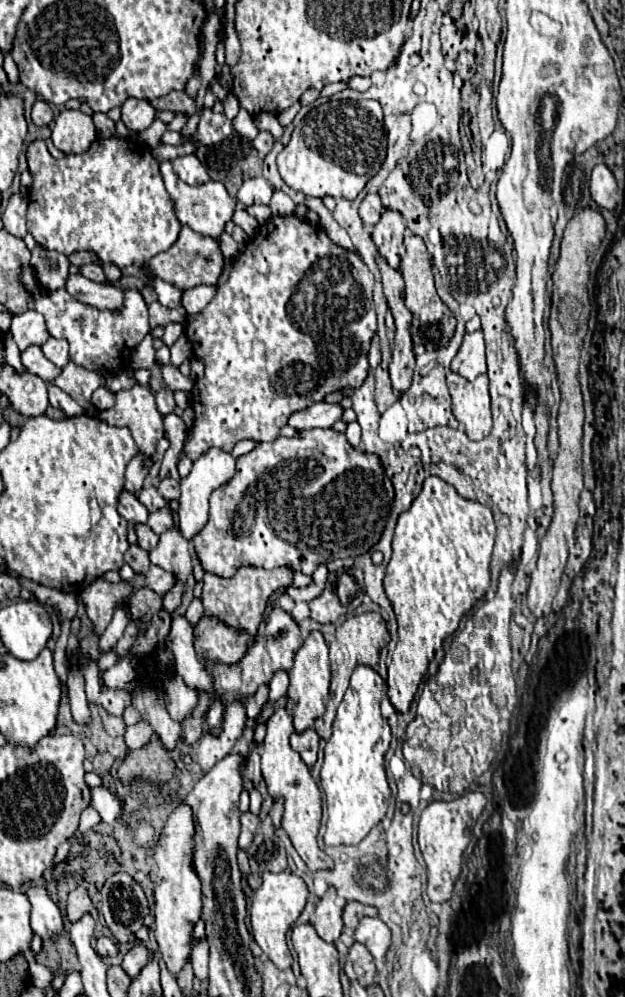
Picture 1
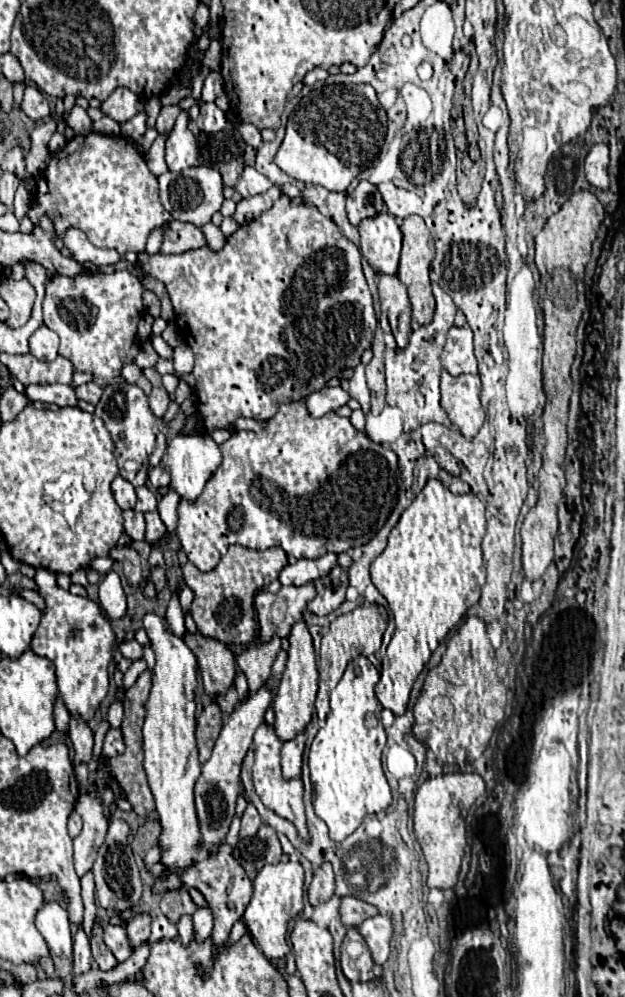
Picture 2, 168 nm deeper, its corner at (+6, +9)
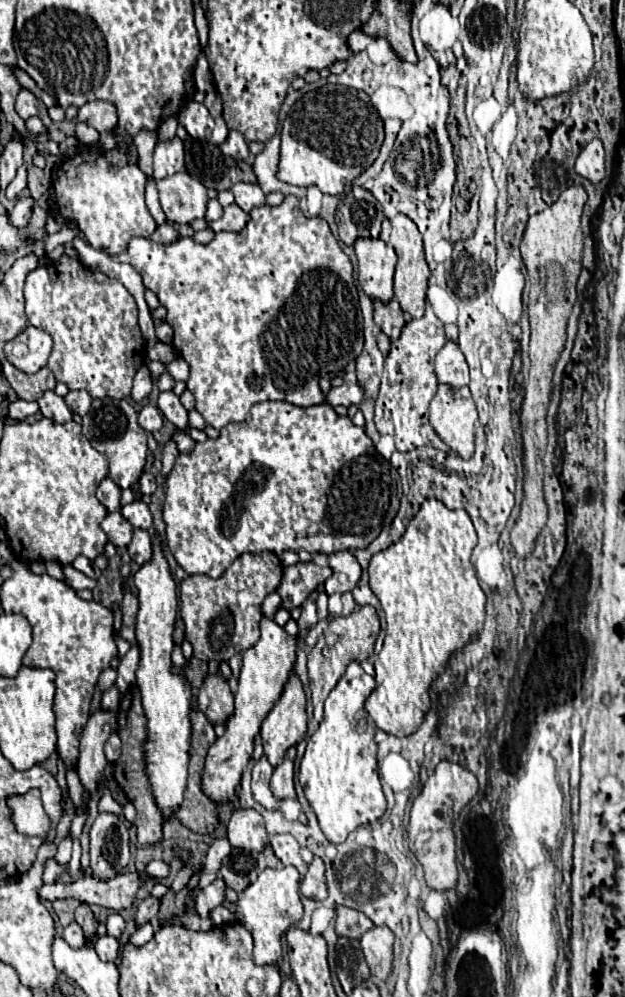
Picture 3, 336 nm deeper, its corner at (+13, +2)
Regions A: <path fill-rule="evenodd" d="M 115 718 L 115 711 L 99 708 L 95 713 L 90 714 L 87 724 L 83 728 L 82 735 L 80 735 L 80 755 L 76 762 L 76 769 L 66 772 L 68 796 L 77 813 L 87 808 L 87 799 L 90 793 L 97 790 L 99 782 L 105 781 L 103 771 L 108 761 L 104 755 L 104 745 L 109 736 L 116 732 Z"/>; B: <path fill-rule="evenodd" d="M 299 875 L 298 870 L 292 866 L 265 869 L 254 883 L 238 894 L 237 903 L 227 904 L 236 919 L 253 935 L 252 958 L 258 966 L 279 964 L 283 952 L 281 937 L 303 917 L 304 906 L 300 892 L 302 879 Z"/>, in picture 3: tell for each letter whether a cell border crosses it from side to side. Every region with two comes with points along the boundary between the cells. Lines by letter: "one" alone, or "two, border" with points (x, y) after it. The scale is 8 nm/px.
A: two, border (76, 769), (82, 784), (87, 798)
B: one

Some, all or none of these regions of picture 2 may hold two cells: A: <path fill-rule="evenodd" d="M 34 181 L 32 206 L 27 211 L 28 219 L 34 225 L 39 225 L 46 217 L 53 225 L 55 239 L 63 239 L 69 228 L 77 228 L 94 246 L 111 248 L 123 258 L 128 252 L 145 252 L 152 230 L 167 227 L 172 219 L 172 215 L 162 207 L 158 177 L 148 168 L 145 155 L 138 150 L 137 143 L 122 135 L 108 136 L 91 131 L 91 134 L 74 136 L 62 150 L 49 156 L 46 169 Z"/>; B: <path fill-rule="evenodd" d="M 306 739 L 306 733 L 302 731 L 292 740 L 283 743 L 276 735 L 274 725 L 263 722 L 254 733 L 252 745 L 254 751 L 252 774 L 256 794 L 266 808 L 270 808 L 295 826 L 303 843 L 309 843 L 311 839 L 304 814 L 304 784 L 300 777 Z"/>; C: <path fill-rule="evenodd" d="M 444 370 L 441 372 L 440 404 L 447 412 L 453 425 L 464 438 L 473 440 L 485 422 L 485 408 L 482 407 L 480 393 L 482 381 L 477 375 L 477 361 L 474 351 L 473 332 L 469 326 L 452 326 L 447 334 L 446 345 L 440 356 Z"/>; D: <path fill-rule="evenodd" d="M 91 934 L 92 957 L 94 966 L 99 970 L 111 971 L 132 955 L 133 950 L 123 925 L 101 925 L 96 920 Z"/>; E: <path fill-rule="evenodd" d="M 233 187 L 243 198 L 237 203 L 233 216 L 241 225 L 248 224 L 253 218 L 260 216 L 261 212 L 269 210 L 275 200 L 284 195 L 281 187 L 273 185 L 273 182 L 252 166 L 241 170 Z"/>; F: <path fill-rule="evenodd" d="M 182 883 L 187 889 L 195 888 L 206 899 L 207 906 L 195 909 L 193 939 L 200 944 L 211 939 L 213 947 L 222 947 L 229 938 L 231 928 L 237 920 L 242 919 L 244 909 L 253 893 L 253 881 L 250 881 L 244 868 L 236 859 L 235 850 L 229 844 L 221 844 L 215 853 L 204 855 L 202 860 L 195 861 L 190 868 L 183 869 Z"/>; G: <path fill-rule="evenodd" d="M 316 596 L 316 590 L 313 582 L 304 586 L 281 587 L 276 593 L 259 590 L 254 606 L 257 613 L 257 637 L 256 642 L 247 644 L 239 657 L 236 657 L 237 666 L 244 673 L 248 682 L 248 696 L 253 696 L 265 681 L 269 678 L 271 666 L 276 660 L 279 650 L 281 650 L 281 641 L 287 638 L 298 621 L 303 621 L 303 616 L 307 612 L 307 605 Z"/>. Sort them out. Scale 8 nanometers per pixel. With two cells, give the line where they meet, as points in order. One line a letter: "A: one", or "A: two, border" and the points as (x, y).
A: one
B: two, border (283, 743), (280, 749), (281, 773), (286, 778), (299, 777)
C: two, border (444, 369), (453, 375), (460, 375), (462, 373), (474, 373), (476, 375)
D: two, border (102, 925), (102, 939), (118, 963)
E: two, border (272, 184), (263, 193), (243, 199)
F: two, border (207, 905), (212, 914), (209, 938)
G: two, border (281, 640), (275, 636), (265, 643), (259, 644), (256, 642)

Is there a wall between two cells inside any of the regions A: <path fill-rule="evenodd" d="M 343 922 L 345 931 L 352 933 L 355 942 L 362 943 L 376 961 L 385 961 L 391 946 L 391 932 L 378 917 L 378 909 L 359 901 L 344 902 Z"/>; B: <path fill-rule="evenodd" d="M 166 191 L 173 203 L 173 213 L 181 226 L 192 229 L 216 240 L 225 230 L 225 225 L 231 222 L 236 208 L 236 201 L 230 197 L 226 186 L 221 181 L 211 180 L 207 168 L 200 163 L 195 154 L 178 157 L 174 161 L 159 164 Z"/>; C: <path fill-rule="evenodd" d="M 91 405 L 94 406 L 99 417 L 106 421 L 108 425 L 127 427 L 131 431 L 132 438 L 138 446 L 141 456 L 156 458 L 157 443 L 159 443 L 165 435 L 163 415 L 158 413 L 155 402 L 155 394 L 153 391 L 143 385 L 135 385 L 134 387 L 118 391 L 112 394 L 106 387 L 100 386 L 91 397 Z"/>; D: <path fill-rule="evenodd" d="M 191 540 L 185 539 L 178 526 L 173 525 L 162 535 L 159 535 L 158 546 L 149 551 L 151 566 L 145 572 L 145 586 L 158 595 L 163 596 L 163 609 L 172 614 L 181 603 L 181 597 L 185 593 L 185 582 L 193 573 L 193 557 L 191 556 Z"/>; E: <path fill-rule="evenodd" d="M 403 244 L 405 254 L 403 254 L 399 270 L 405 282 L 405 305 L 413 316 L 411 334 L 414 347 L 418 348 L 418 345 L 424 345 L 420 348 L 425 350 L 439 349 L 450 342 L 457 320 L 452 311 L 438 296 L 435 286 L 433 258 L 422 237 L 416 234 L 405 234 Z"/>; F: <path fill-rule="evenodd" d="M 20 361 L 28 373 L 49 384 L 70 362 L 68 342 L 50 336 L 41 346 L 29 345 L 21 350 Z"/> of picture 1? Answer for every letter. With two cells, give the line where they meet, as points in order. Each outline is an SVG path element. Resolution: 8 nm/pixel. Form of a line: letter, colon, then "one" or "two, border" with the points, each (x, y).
A: two, border (376, 916), (365, 916), (355, 926), (353, 932)
B: two, border (172, 162), (171, 167), (173, 171), (189, 184), (200, 184), (210, 181)
C: two, border (115, 394), (112, 409), (98, 413)
D: two, border (151, 565), (161, 566), (174, 577), (173, 585), (162, 595)
E: one
F: two, border (41, 346), (43, 354), (61, 369)

